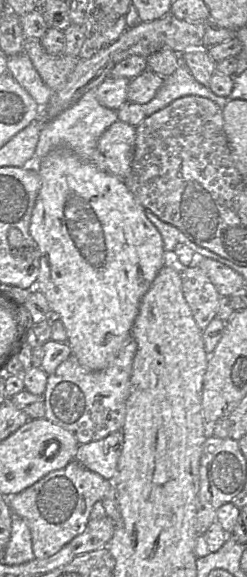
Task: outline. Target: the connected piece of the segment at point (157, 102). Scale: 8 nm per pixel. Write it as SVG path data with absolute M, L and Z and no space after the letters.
M179 54L179 67L170 76L164 77L163 84L157 91L155 97L147 104L144 104L146 116L170 105L173 101L190 96L200 96L215 102L223 109L229 102L229 97L215 95L208 86L199 83L191 74L182 54Z

